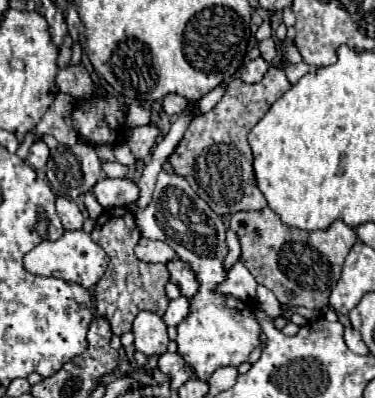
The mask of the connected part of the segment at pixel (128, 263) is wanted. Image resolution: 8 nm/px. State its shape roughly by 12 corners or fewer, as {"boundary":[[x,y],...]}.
{"boundary":[[105,209],[91,239],[109,255],[97,313],[115,335],[139,311],[161,317],[169,271],[143,263],[131,213]]}

